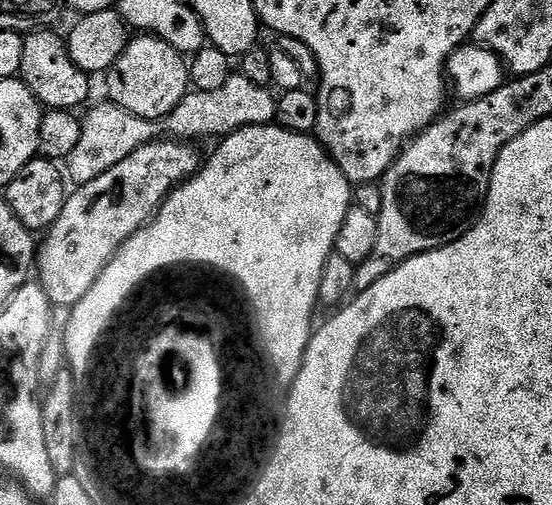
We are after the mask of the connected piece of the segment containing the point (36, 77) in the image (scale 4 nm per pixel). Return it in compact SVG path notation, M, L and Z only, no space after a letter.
M36 29L23 35L21 49L21 69L18 78L33 93L33 97L44 108L57 111L79 109L91 95L92 76L79 70L69 57L66 38L58 35L55 29Z

